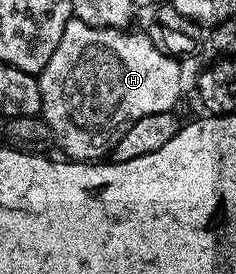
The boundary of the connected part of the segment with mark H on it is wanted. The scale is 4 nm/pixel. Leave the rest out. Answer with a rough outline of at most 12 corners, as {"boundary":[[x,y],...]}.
{"boundary":[[71,18],[39,74],[56,147],[97,162],[181,68],[144,30]]}

